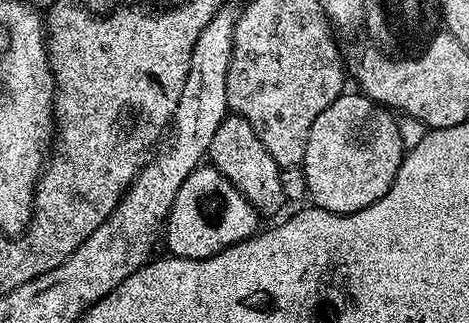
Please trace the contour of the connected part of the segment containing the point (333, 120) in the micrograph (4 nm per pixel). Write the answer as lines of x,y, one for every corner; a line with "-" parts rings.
359,92
339,94
314,120
302,163
311,205
331,214
353,214
386,196
405,156
397,115

